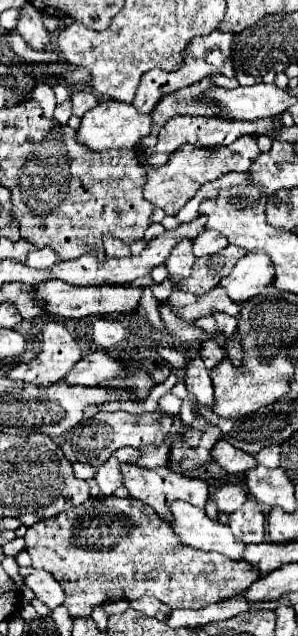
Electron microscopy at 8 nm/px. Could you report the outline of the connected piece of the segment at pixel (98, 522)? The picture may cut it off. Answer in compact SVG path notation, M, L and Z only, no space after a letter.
M90 497L88 503L82 503L80 507L70 507L60 515L42 519L36 525L28 527L24 541L26 551L32 557L32 567L52 573L54 579L58 579L58 583L64 587L64 607L68 609L70 617L90 617L92 609L106 601L130 601L152 595L162 603L170 605L172 609L200 609L248 589L250 583L256 581L256 577L260 577L246 561L232 561L220 553L206 553L182 545L174 537L168 523L160 519L152 511L152 507L132 497Z

